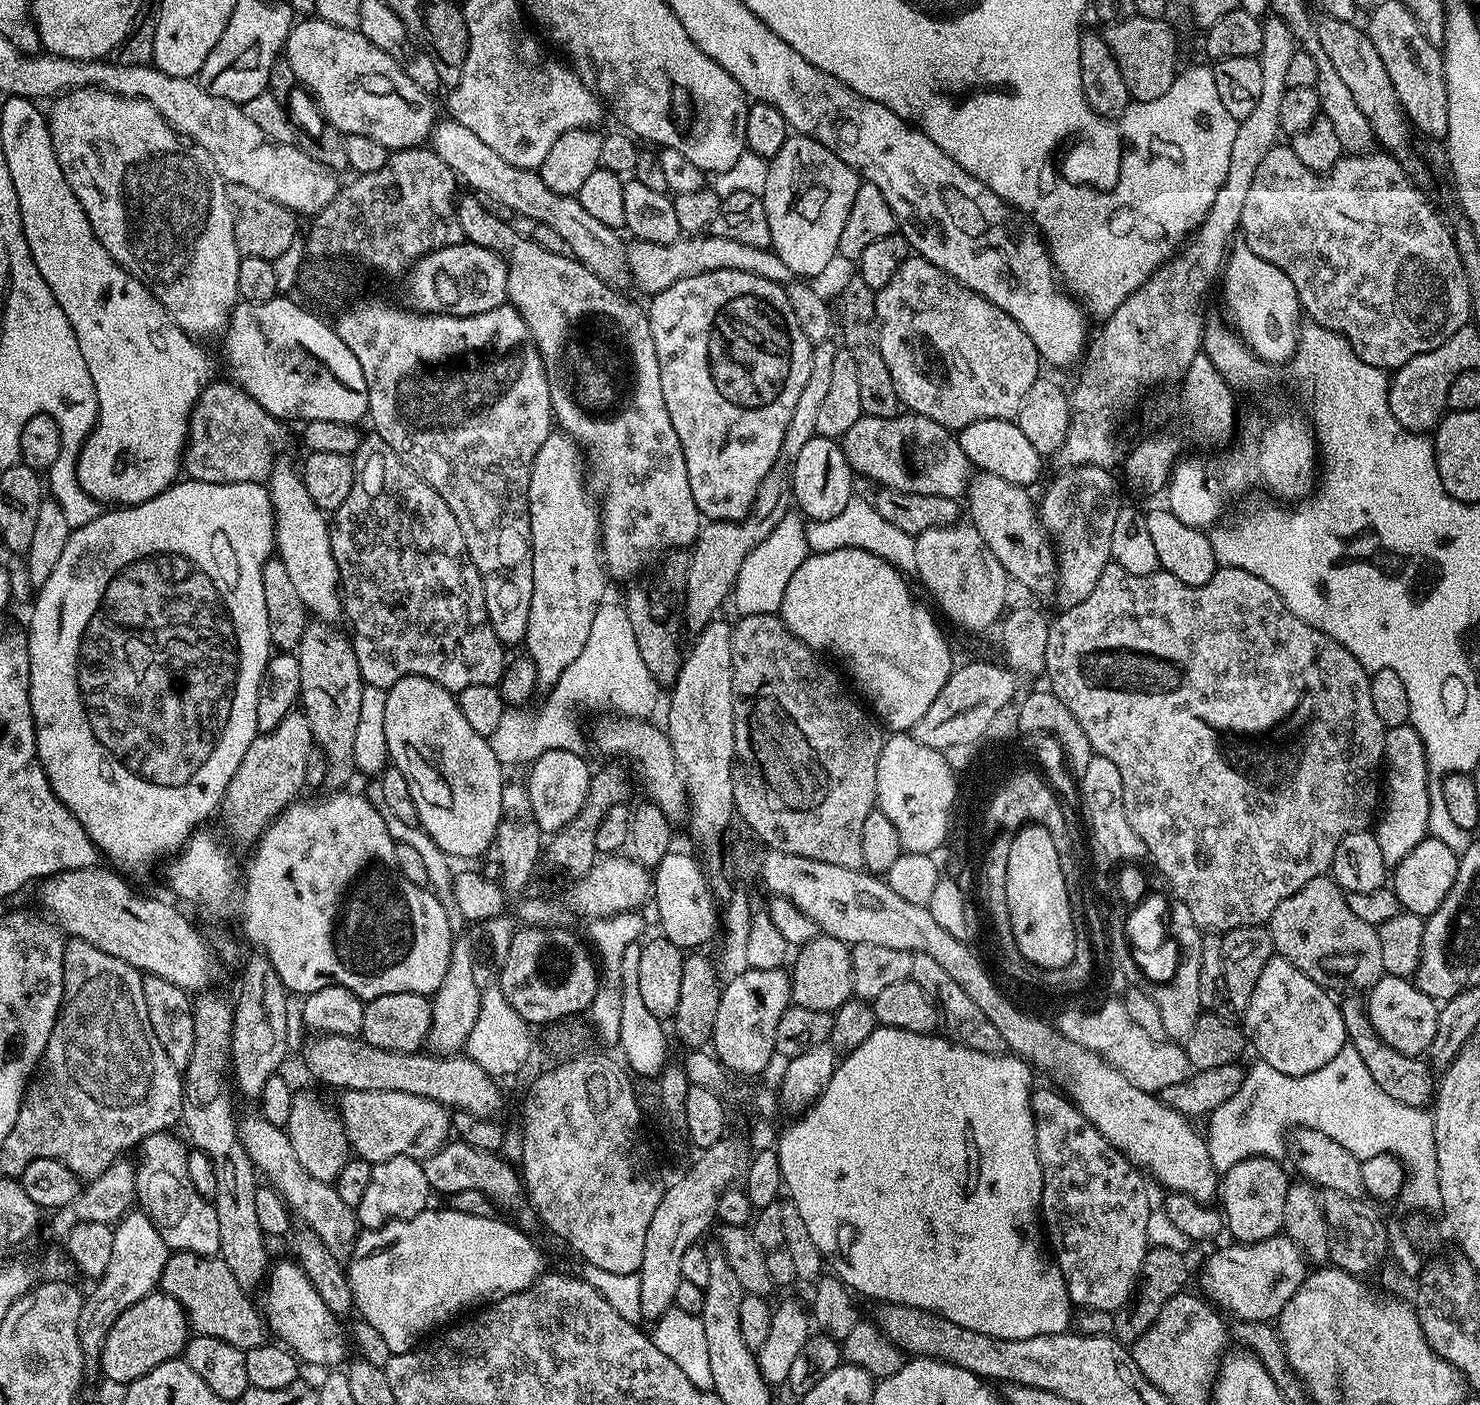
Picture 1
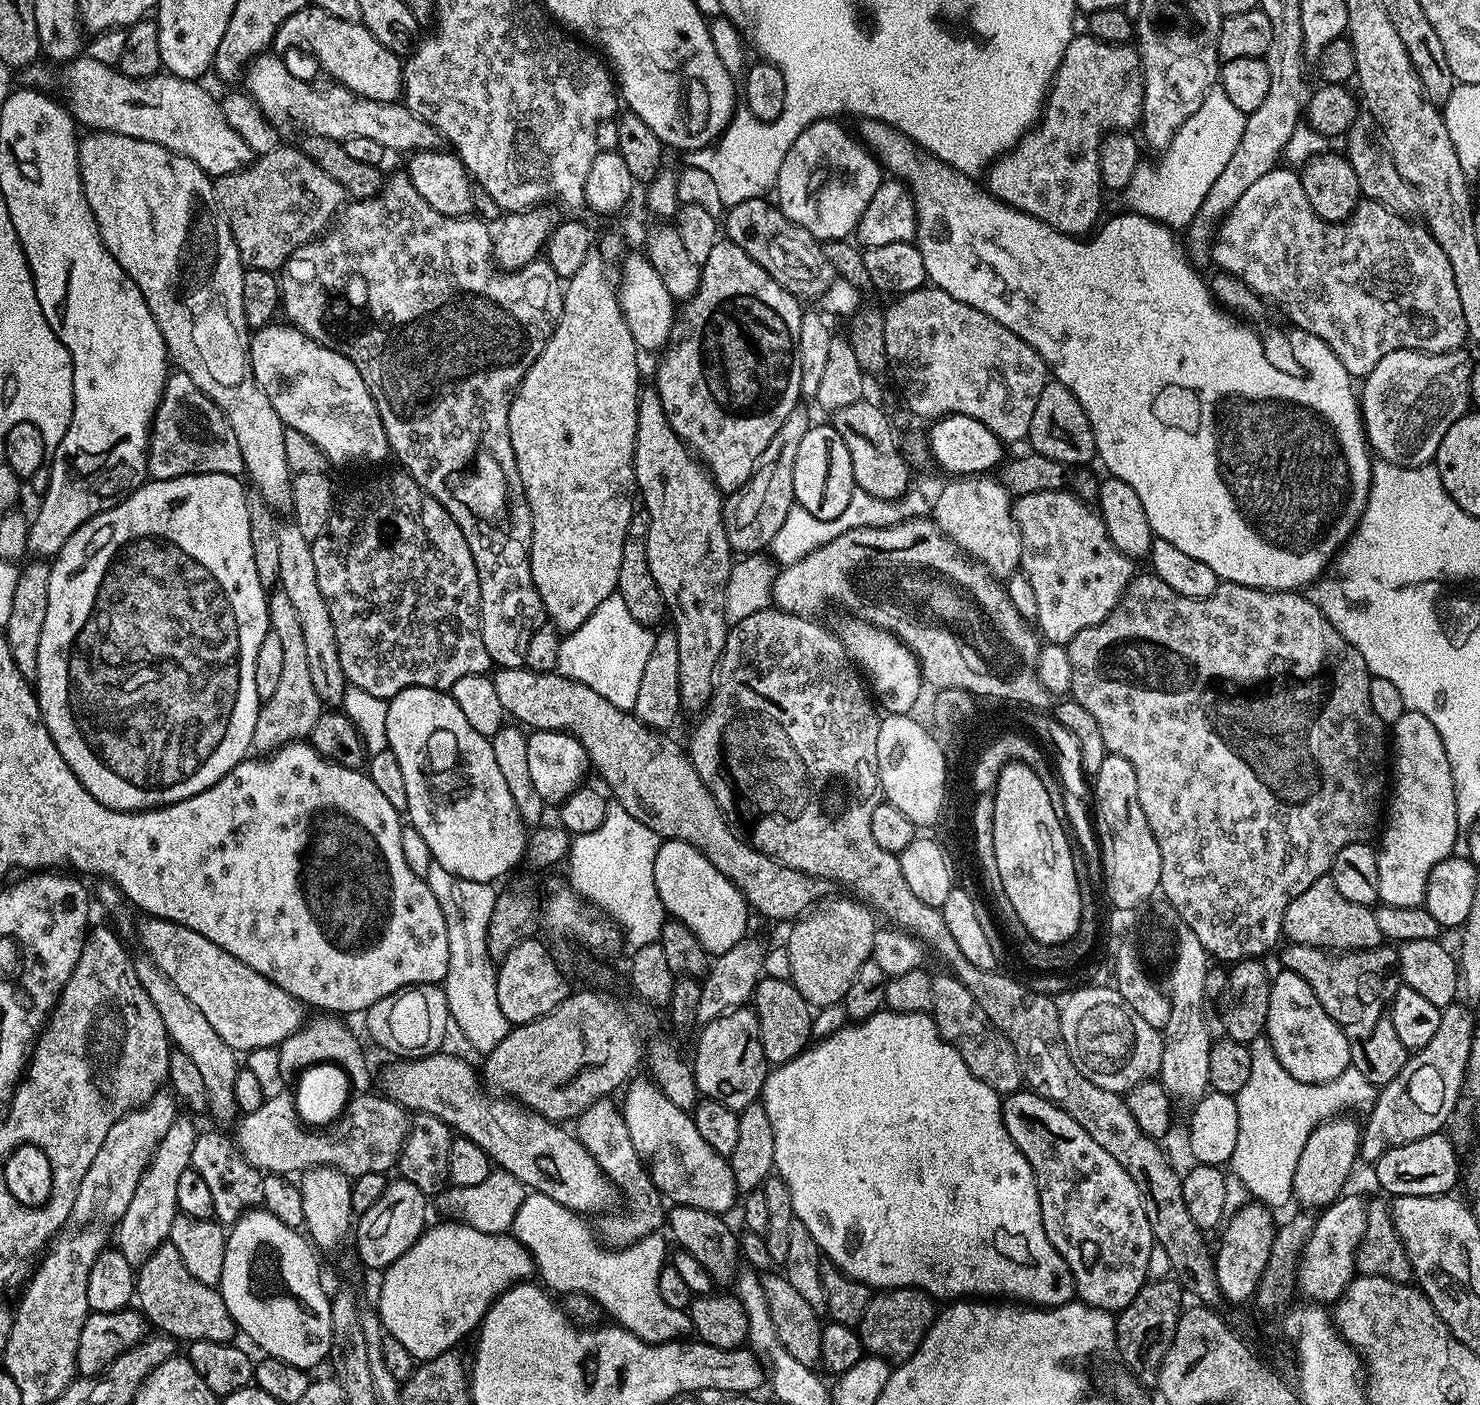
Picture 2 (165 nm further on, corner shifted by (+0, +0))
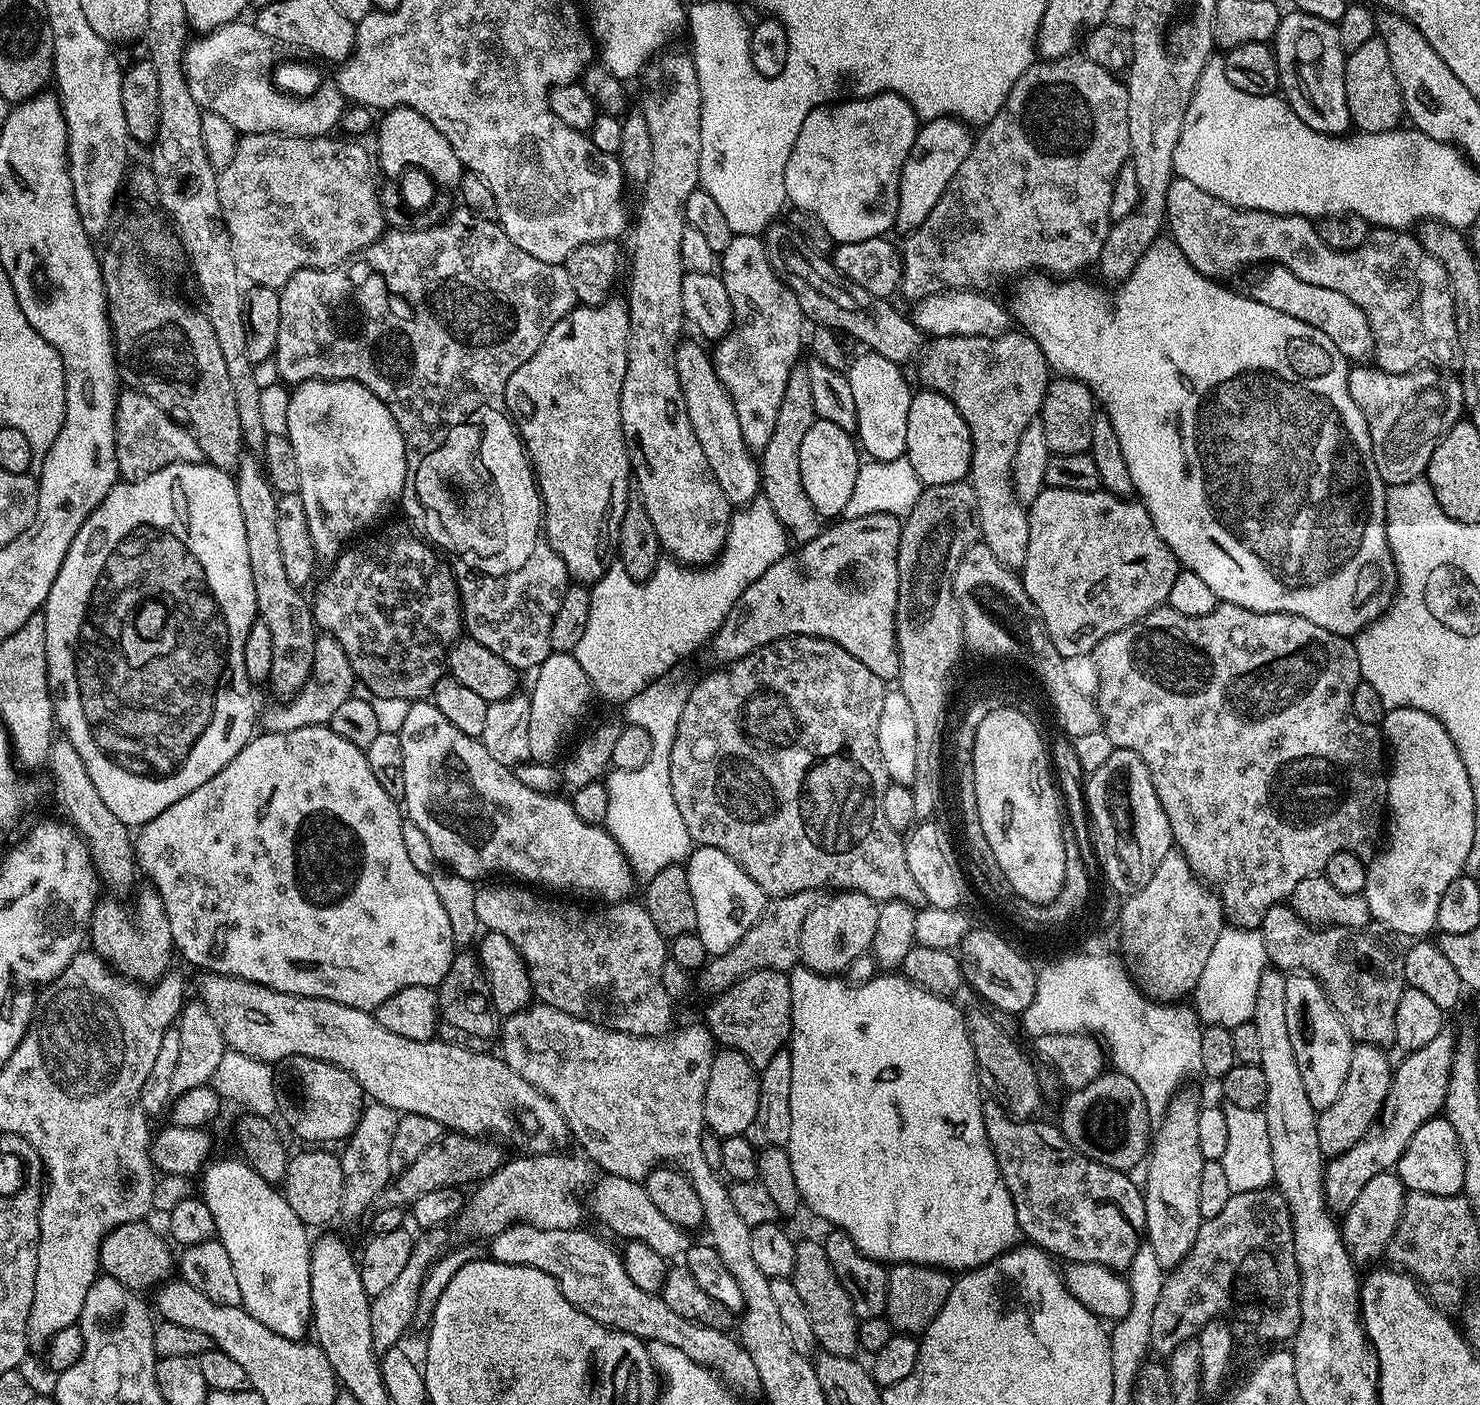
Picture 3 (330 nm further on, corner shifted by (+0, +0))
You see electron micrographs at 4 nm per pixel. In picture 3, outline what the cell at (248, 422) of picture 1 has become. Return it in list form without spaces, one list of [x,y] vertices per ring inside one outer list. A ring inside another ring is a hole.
[[[131,391],[119,397],[116,407],[116,461],[125,481],[141,480],[171,464],[205,463],[202,446],[183,423],[168,417],[169,409],[145,392]]]

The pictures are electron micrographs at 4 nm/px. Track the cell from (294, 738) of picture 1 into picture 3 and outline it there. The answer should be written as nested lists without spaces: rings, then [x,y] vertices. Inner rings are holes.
[[[248,458],[243,461],[242,471],[235,481],[238,490],[238,506],[242,506],[242,522],[246,525],[246,554],[250,558],[250,574],[254,578],[258,619],[266,622],[274,642],[274,666],[270,666],[270,674],[266,684],[267,687],[272,687],[272,692],[278,699],[284,700],[280,702],[291,702],[303,691],[309,678],[312,677],[318,629],[316,619],[312,616],[309,597],[307,595],[304,597],[305,593],[296,588],[294,582],[290,582],[290,577],[286,574],[286,565],[282,562],[282,549],[278,542],[278,522],[276,521],[277,495],[262,471],[261,465],[256,465],[251,459]]]

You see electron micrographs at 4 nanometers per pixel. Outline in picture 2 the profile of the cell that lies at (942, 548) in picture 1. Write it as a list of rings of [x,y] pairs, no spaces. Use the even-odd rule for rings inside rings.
[[[988,474],[978,476],[962,476],[949,479],[949,484],[934,496],[934,519],[936,525],[942,529],[948,539],[955,542],[956,547],[971,558],[975,563],[983,564],[993,576],[1007,578],[1020,568],[1022,554],[1022,538],[1016,525],[1013,497],[1004,489],[999,479]]]

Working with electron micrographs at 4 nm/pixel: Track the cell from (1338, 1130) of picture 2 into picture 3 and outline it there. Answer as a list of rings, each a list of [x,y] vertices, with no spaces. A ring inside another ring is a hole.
[[[1359,1044],[1350,1058],[1350,1070],[1346,1070],[1346,1082],[1342,1082],[1342,1094],[1330,1102],[1317,1115],[1318,1146],[1326,1158],[1335,1158],[1363,1140],[1381,1119],[1384,1103],[1392,1088],[1393,1061],[1388,1061],[1385,1051],[1369,1044]]]

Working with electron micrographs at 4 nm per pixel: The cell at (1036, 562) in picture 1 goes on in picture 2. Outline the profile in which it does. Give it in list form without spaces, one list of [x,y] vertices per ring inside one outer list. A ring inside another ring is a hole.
[[[1071,491],[1017,496],[1014,500],[1014,515],[1022,538],[1020,568],[1026,578],[1030,578],[1030,586],[1034,586],[1038,602],[1035,623],[1038,625],[1039,635],[1047,643],[1067,646],[1074,634],[1102,622],[1110,614],[1110,610],[1118,606],[1118,602],[1124,597],[1124,591],[1128,589],[1128,583],[1137,575],[1138,568],[1132,565],[1135,564],[1133,557],[1122,554],[1118,546],[1110,542],[1110,534],[1099,511]]]

